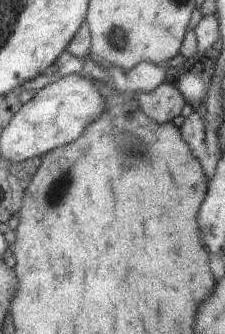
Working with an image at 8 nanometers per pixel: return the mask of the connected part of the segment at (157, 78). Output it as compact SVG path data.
M145 61L138 64L127 72L117 67L107 67L106 70L111 73L109 83L117 92L123 94L127 92L149 92L157 88L161 83L167 82L167 69L165 66L152 64Z

